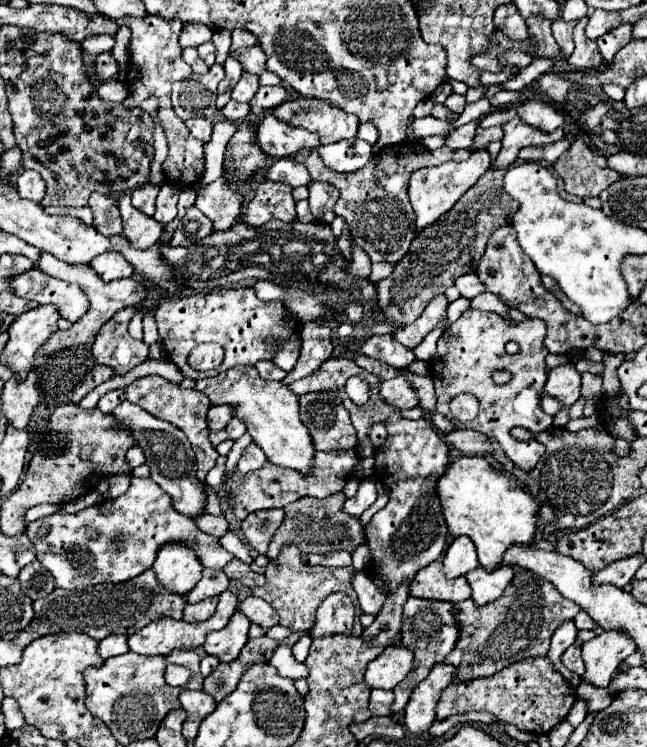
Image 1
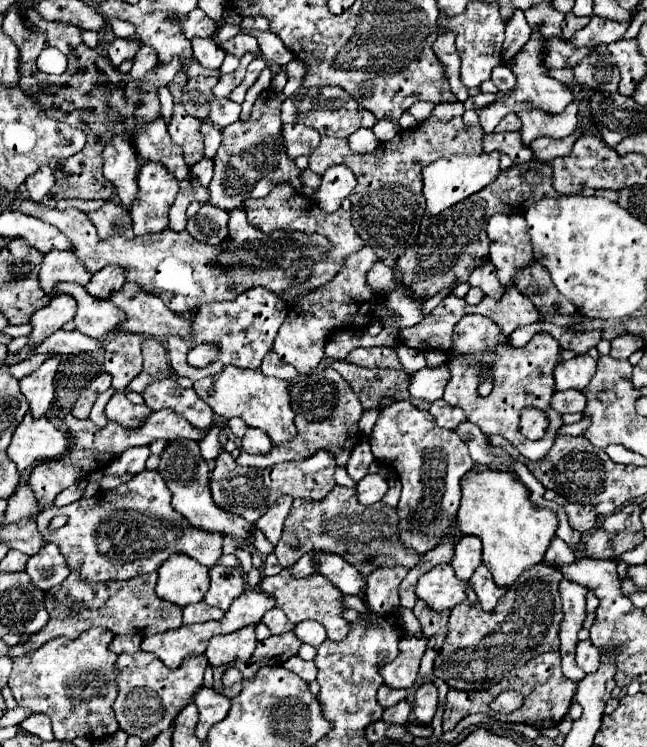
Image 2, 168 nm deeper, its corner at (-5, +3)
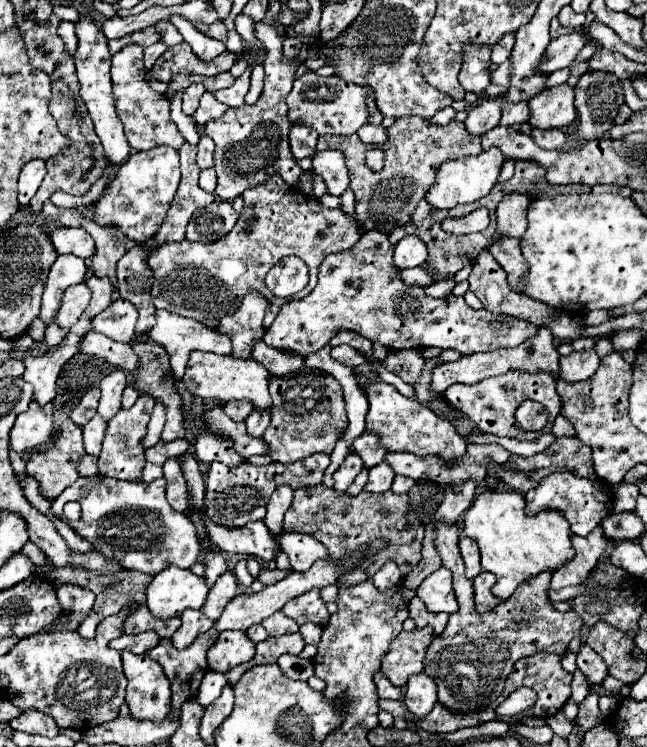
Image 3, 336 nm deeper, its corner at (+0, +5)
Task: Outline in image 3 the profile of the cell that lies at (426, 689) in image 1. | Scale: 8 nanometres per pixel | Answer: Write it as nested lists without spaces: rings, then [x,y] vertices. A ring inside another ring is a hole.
[[[413,674],[407,682],[407,692],[405,692],[405,706],[409,712],[415,716],[423,718],[427,716],[437,702],[437,690],[435,682],[427,674]]]

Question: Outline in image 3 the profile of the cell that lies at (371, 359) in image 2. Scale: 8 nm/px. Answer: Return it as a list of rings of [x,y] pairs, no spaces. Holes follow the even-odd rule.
[[[347,344],[335,346],[335,348],[331,350],[331,356],[333,356],[337,362],[341,362],[341,364],[345,364],[345,366],[353,366],[353,368],[365,362],[365,358],[363,358],[355,348],[351,348],[351,346],[347,346]]]

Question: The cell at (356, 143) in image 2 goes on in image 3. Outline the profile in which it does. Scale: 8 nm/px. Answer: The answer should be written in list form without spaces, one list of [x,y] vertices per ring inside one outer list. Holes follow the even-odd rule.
[[[363,126],[363,130],[357,132],[359,138],[365,144],[373,144],[373,146],[381,146],[387,140],[387,128],[385,126]]]

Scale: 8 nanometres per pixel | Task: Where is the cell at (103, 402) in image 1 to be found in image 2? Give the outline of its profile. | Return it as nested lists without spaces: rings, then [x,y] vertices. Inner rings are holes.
[[[116,392],[110,402],[106,404],[106,416],[114,422],[120,422],[122,426],[126,428],[136,428],[142,424],[142,420],[150,414],[152,410],[142,404],[142,406],[136,406],[132,404],[124,392]]]

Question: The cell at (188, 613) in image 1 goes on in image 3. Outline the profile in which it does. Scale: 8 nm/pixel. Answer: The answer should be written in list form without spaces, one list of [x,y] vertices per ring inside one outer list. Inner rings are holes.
[[[185,610],[181,616],[181,622],[183,622],[181,628],[171,638],[177,650],[191,646],[191,642],[195,642],[195,636],[207,632],[213,626],[213,622],[201,610]]]

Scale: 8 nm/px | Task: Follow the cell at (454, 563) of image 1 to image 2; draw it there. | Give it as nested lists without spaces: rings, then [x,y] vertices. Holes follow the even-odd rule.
[[[462,536],[454,548],[450,566],[458,580],[470,580],[472,572],[482,564],[482,542],[476,536]]]

